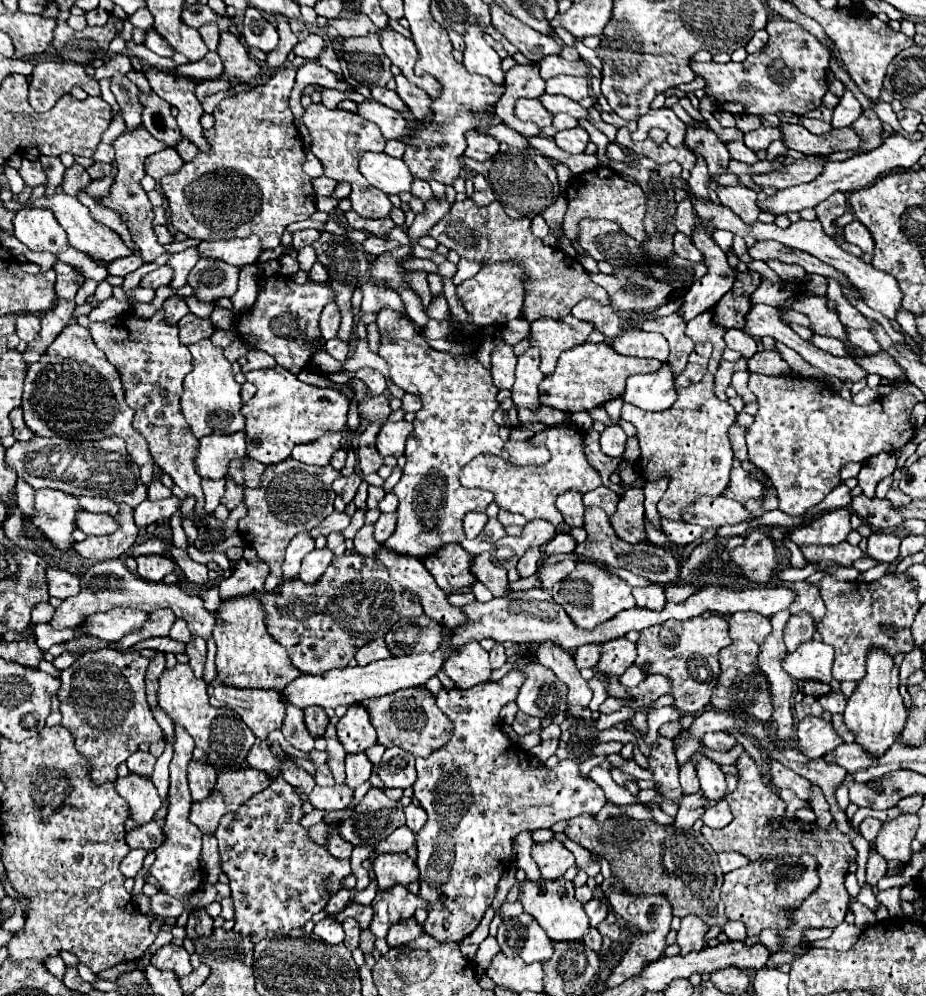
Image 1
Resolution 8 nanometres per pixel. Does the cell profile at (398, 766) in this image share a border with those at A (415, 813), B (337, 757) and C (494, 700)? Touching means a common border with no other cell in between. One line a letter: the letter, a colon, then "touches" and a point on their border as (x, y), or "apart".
A: apart
B: apart
C: touches (415, 771)

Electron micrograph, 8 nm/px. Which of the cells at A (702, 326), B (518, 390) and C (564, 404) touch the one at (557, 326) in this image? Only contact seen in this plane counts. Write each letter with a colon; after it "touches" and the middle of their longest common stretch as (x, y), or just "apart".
A: apart
B: touches (540, 359)
C: touches (562, 354)

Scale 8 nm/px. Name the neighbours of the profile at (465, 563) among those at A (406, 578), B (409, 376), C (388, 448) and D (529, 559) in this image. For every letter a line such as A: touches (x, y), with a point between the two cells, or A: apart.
A: touches (434, 578)
B: touches (441, 547)
C: apart
D: apart

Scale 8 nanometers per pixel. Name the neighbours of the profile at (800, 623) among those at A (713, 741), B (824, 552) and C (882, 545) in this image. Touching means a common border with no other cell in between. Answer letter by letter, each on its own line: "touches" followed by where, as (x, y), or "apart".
A: apart
B: apart
C: apart

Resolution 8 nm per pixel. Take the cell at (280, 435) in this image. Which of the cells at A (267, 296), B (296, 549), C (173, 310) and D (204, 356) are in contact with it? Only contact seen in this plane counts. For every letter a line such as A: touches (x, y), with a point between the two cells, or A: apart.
A: touches (286, 369)
B: apart
C: apart
D: touches (243, 416)

